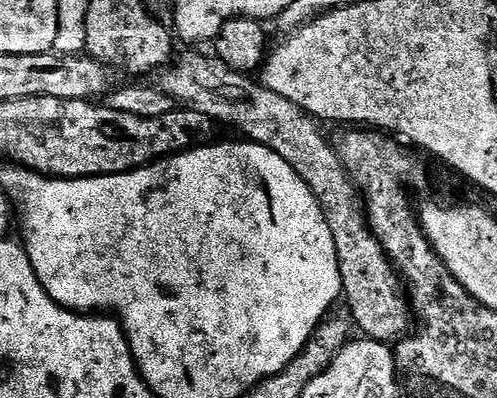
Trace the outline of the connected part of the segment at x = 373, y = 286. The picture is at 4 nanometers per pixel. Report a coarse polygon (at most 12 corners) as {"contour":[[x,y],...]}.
{"contour":[[214,55],[157,87],[281,154],[313,190],[346,311],[369,340],[408,335],[404,281],[336,145],[301,106]]}

